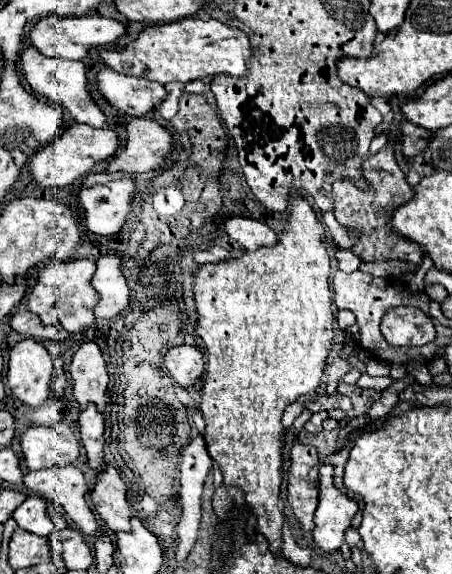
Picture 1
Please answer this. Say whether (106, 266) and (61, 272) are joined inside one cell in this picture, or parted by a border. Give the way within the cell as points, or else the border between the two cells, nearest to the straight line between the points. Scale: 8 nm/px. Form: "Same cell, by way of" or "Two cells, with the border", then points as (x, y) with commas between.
Two cells, with the border (95, 259), (96, 271), (91, 283), (96, 289), (96, 294), (100, 295), (100, 303), (97, 303), (93, 309), (96, 318)

